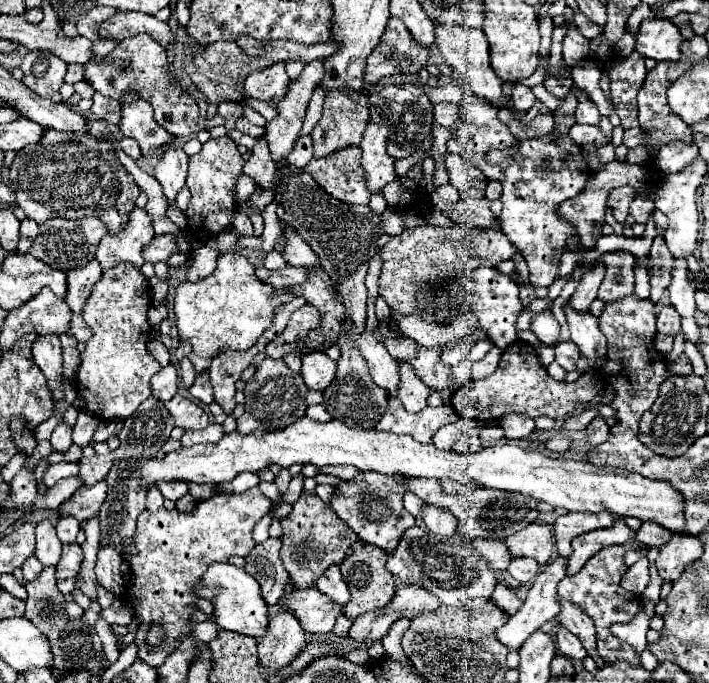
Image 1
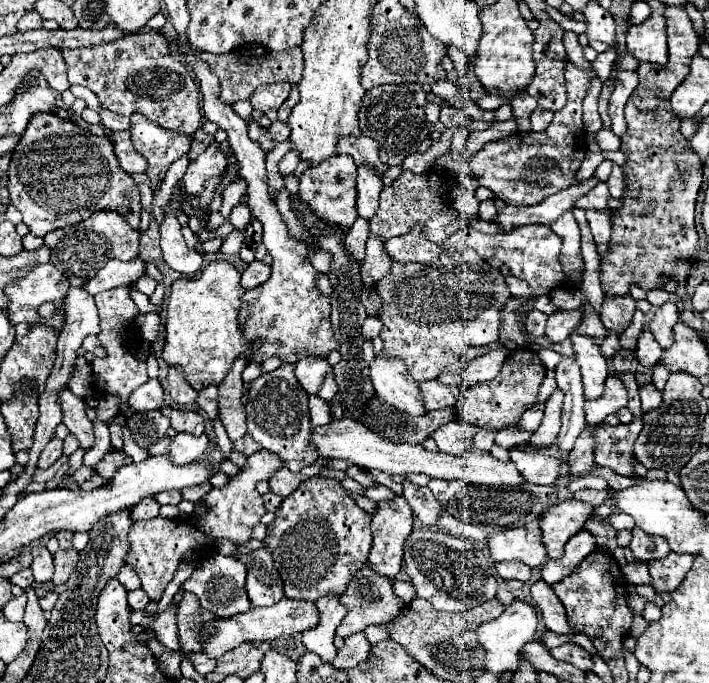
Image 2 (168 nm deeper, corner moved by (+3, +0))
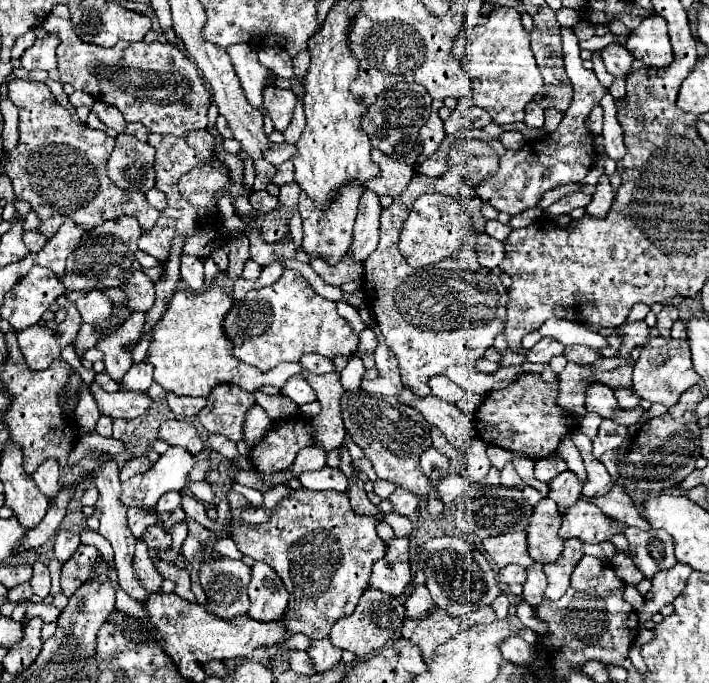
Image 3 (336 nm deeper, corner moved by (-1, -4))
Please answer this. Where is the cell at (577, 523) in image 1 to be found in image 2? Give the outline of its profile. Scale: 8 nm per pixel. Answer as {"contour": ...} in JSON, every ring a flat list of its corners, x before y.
{"contour":[[559,500,549,506,539,518,543,544,549,558,561,558,565,542,577,534,589,518,593,506,581,500]]}

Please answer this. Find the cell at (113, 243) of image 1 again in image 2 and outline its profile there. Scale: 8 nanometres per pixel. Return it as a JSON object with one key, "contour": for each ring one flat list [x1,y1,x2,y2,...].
{"contour":[[137,258,135,262,119,262,119,260,109,260,105,264,105,268,101,268,85,286,83,290,87,290,91,296,97,296,105,290,113,290,119,286,131,286,137,282,139,276,143,276,145,264,141,258]]}

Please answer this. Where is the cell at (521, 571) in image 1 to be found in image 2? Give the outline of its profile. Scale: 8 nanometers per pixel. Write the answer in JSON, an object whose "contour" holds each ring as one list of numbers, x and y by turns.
{"contour":[[499,562,499,564,495,564,495,568,503,580,529,582,529,578,531,578,531,568,523,562]]}

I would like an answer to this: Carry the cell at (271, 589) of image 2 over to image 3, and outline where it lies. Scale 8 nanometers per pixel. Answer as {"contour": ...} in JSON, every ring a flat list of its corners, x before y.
{"contour":[[255,562,251,566,249,600,251,606,247,616,251,618,269,620,269,618,279,618,279,614,285,614,289,594,271,566,263,562]]}

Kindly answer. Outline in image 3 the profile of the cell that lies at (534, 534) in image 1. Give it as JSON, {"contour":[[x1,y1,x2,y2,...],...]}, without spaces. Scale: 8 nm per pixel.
{"contour":[[509,532,509,534,485,538,483,550,489,552,489,556,499,566,519,564,523,568,529,568,531,564,535,564,535,560,529,556,527,550,527,532]]}

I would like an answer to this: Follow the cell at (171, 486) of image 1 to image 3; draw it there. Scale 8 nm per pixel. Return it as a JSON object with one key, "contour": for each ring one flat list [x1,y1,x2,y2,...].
{"contour":[[167,492,167,494,163,494,163,496,159,498,155,510,161,514,161,512,173,512,173,510,177,510,179,506,181,506,181,496,179,496,179,492]]}

